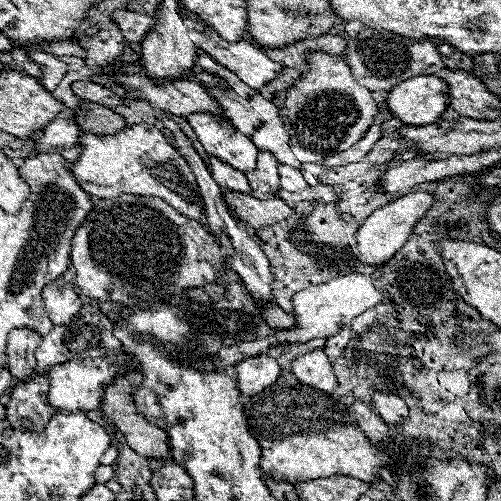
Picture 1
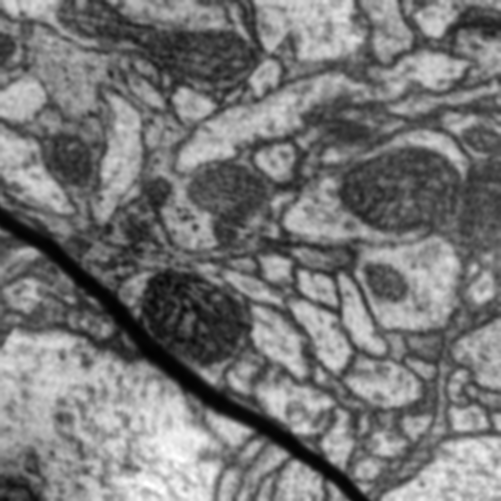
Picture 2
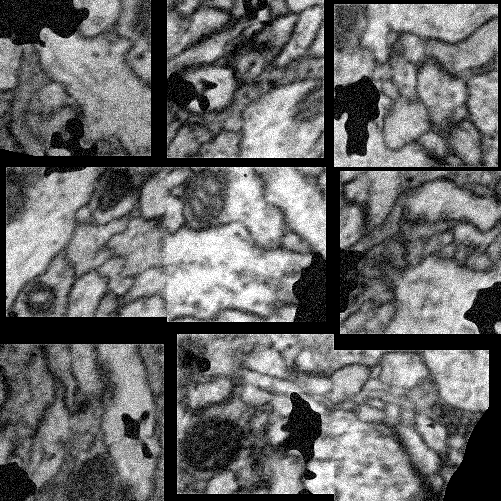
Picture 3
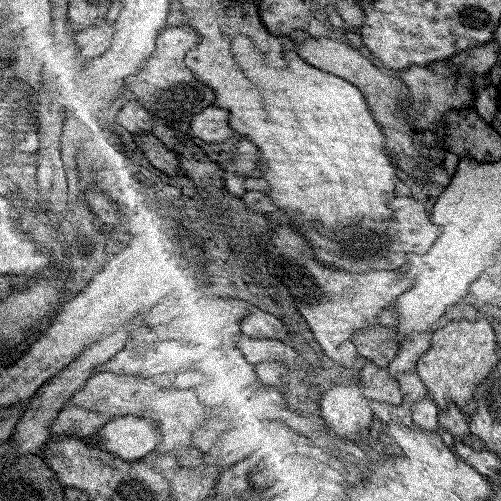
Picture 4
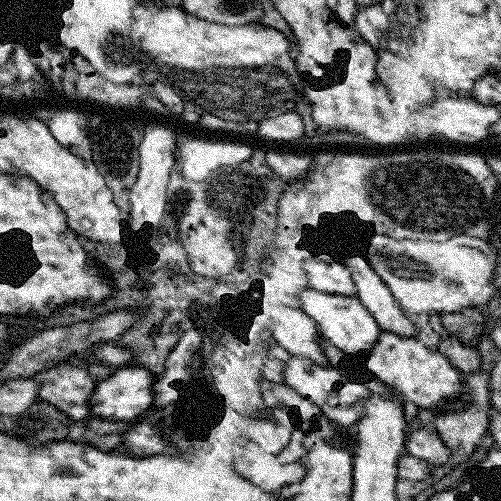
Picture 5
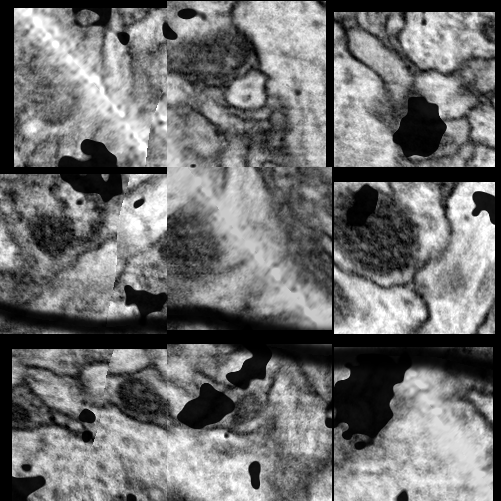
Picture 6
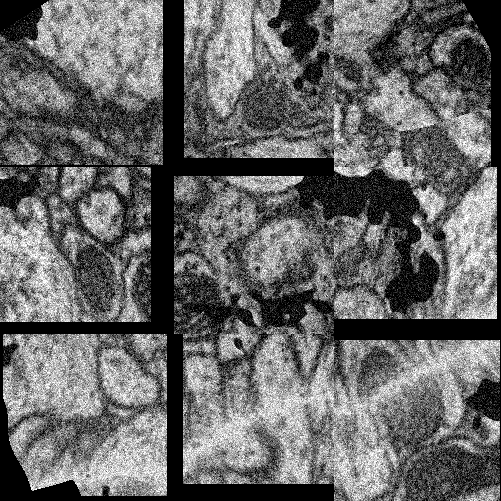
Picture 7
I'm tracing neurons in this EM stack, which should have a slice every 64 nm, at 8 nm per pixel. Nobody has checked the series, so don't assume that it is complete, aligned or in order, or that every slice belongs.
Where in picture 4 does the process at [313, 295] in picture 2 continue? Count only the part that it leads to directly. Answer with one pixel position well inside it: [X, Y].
[258, 324]

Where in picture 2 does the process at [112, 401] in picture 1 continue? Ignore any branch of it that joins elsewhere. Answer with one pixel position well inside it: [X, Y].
[391, 38]

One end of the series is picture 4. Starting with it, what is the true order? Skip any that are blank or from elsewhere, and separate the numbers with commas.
4, 3, 6, 1, 7, 5, 2

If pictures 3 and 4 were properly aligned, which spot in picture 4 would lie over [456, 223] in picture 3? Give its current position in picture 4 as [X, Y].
[233, 197]

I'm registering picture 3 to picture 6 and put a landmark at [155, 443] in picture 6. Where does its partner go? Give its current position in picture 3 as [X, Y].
[74, 191]

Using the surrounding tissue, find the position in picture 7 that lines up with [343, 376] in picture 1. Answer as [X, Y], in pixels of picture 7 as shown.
[383, 147]

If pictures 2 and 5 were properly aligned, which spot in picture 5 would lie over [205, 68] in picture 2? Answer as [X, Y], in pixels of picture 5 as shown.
[235, 99]

